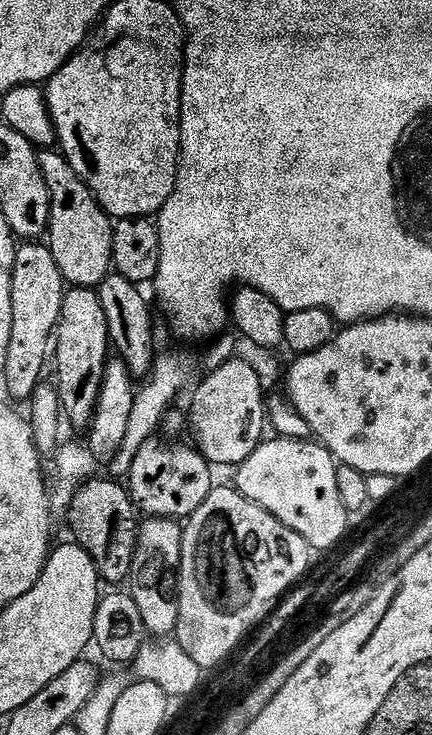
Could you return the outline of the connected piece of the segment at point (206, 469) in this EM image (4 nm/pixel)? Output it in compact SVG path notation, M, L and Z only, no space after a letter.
M172 438L160 439L147 440L142 450L134 454L134 462L126 473L126 487L132 503L145 517L162 516L165 520L183 521L212 493L214 468L195 447L175 444Z

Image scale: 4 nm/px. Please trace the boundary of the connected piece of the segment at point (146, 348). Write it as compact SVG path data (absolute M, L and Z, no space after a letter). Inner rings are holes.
M110 274L98 289L102 310L106 310L108 339L115 355L124 363L133 378L144 378L152 371L156 363L158 349L152 341L152 312L148 309L148 300L143 296L141 285L126 278Z

